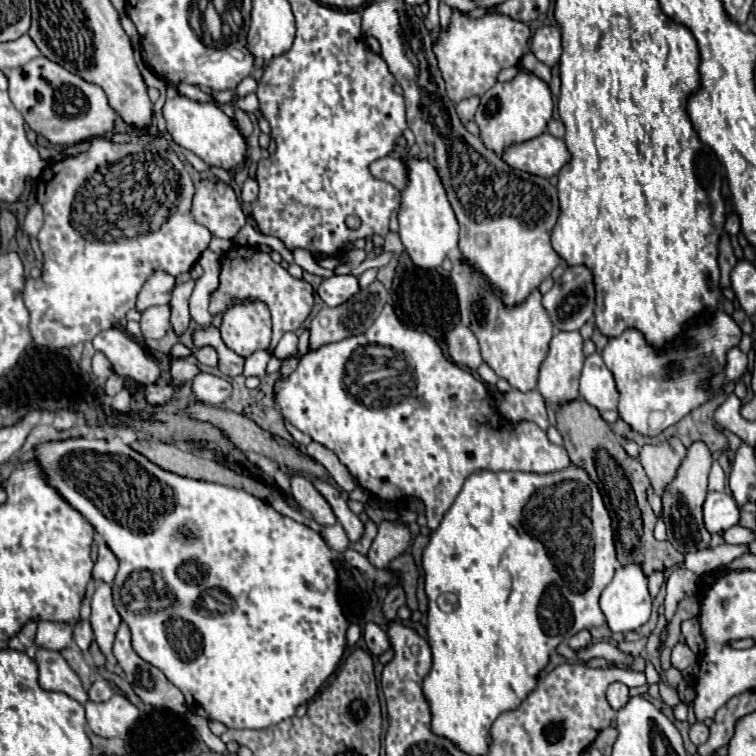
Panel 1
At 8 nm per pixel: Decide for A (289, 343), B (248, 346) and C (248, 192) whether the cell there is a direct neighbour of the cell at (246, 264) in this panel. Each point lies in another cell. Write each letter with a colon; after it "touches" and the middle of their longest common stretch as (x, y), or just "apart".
A: touches (282, 336)
B: touches (271, 320)
C: apart

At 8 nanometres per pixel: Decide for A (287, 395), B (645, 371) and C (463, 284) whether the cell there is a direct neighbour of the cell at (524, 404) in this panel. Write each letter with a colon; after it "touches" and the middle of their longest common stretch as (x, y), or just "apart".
A: touches (519, 421)
B: apart
C: touches (523, 392)

